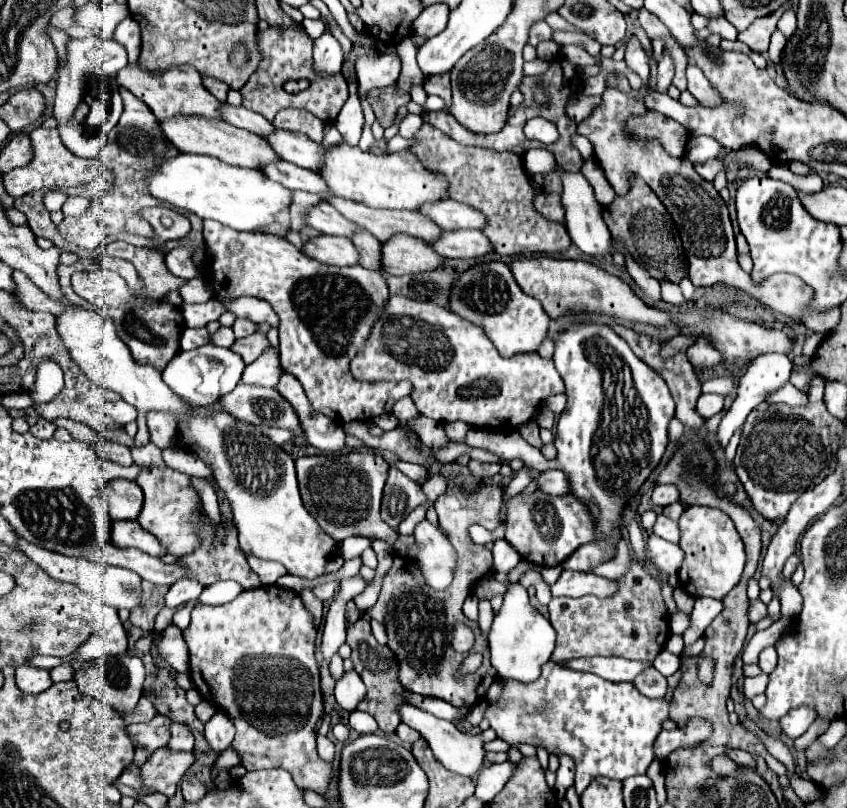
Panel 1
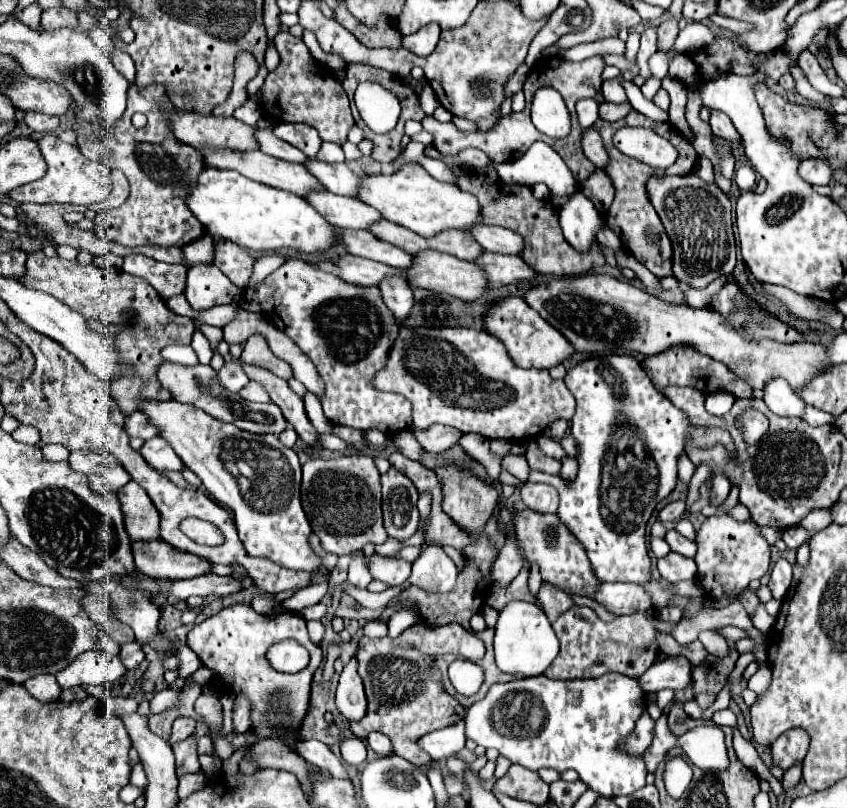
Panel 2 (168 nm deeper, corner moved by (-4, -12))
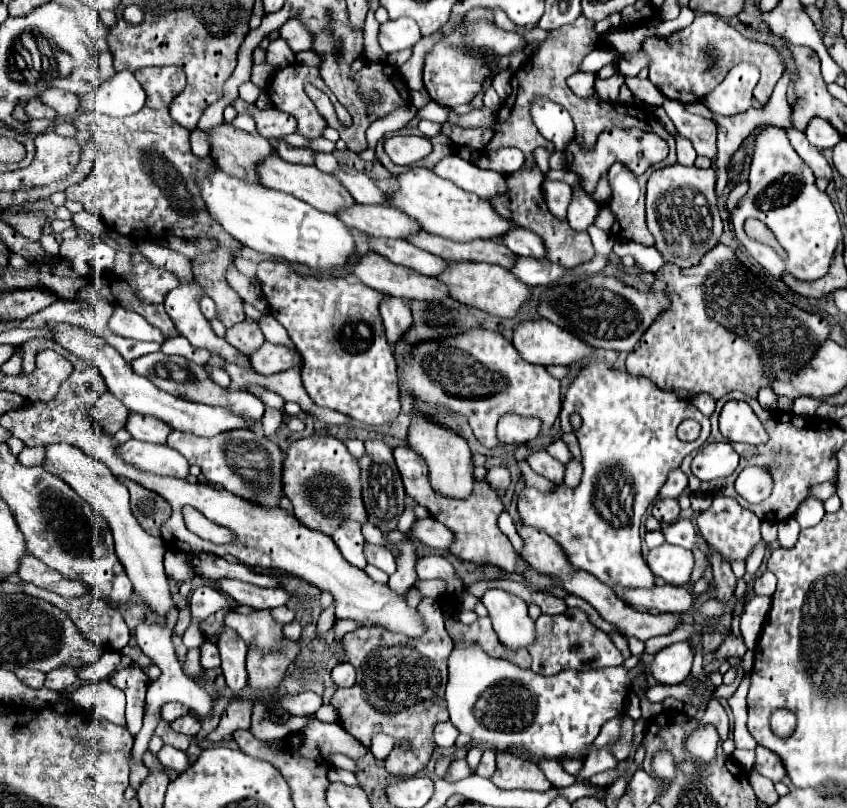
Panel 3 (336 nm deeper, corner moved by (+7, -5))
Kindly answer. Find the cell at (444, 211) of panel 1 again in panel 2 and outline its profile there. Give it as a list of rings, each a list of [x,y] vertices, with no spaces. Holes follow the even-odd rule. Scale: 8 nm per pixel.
[[[485,223],[475,225],[475,229],[469,229],[471,237],[475,237],[475,241],[485,249],[485,251],[495,251],[495,253],[509,253],[509,255],[517,255],[523,249],[523,239],[505,229],[505,227],[491,227]]]

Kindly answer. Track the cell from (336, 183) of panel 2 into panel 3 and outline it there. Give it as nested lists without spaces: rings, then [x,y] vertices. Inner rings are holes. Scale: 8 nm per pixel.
[[[340,164],[340,170],[334,172],[334,176],[342,182],[342,186],[352,194],[352,198],[358,204],[376,204],[376,206],[386,206],[388,204],[388,194],[382,192],[372,178],[366,174],[348,168]]]

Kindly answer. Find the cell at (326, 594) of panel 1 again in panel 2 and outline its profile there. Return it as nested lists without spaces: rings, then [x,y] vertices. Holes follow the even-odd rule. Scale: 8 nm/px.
[[[317,603],[317,605],[313,605],[313,607],[305,607],[303,611],[299,611],[305,619],[321,619],[323,615],[325,615],[325,611],[327,611],[327,605],[325,603]]]

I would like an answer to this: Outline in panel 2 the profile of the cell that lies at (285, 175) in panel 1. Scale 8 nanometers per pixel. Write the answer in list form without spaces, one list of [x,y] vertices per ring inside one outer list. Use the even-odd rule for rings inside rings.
[[[311,191],[305,201],[317,209],[317,213],[339,229],[369,229],[381,215],[355,197],[343,197],[329,191]]]

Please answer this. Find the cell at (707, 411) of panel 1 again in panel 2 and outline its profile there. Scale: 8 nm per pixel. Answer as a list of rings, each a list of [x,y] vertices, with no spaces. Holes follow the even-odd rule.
[[[723,391],[711,393],[711,395],[707,395],[707,399],[705,399],[705,409],[707,409],[711,415],[725,415],[725,413],[731,409],[733,401],[735,401],[735,397],[733,397],[731,393],[723,393]]]

